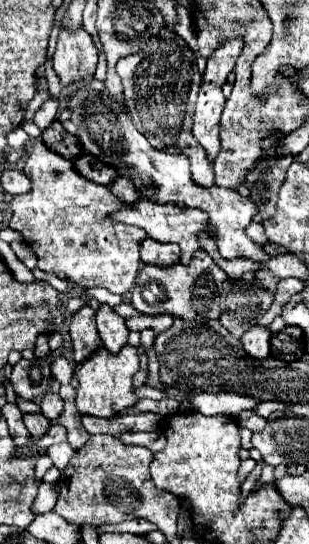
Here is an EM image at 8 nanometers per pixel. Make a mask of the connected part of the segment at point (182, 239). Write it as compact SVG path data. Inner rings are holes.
M139 199L133 205L127 205L127 207L121 207L121 209L113 211L113 213L109 213L107 217L113 219L113 221L119 221L119 223L137 225L137 227L141 227L147 233L147 237L151 237L151 239L155 239L159 243L177 243L181 247L181 251L183 251L181 263L189 263L191 255L197 249L201 249L201 245L195 239L197 231L207 231L207 227L205 227L207 213L203 213L201 209L193 209L193 207L179 207L177 203L159 205L159 203L151 203L151 201Z

